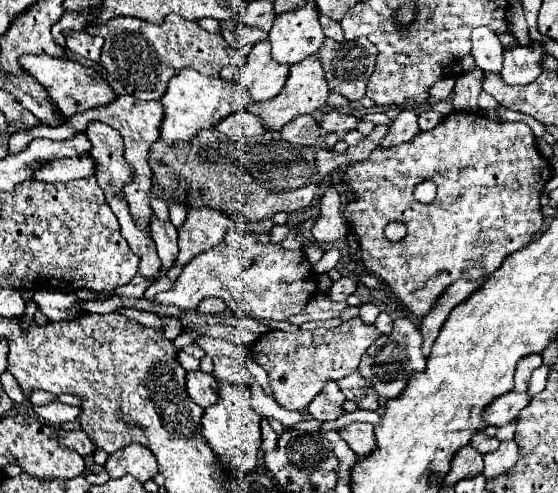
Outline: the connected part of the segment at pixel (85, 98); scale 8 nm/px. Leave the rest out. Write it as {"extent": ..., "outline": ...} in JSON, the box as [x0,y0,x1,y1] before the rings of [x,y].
{"extent":[18,55,116,117],"outline":[[[24,55],[18,59],[18,63],[28,75],[32,75],[46,89],[48,97],[66,117],[72,117],[86,109],[104,107],[108,105],[108,101],[112,101],[112,97],[116,97],[108,81],[104,81],[98,73],[94,73],[92,67],[86,67],[78,61],[70,61],[64,57],[48,57],[48,55]]]}

